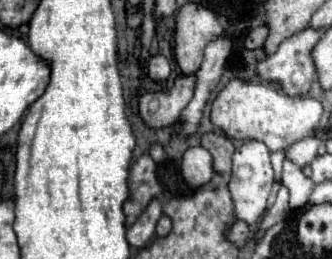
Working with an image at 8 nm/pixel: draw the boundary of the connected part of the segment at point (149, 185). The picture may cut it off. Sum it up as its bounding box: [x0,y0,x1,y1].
[124,155,162,227]

